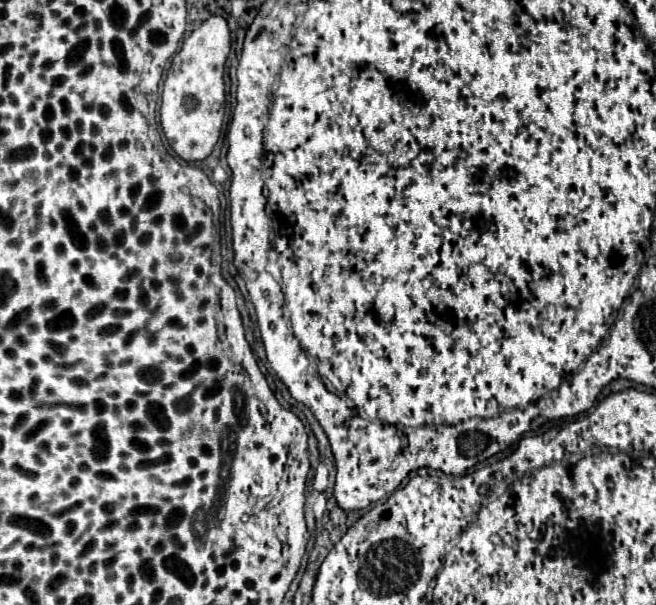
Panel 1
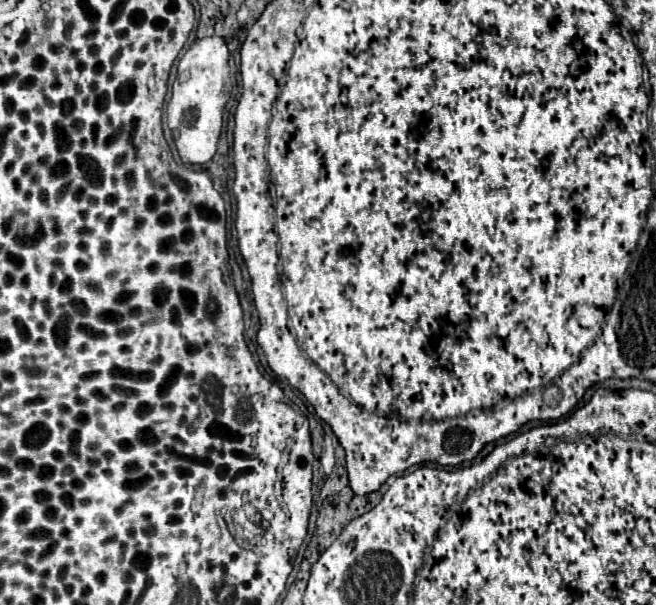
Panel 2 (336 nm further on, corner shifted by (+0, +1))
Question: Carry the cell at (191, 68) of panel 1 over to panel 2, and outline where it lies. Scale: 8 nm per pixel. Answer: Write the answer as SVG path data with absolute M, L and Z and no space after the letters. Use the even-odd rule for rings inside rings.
M208 36L196 40L178 62L178 76L172 84L172 96L166 108L166 116L180 160L184 164L204 164L216 152L216 144L222 130L224 106L232 88L229 58L230 52L224 38Z

